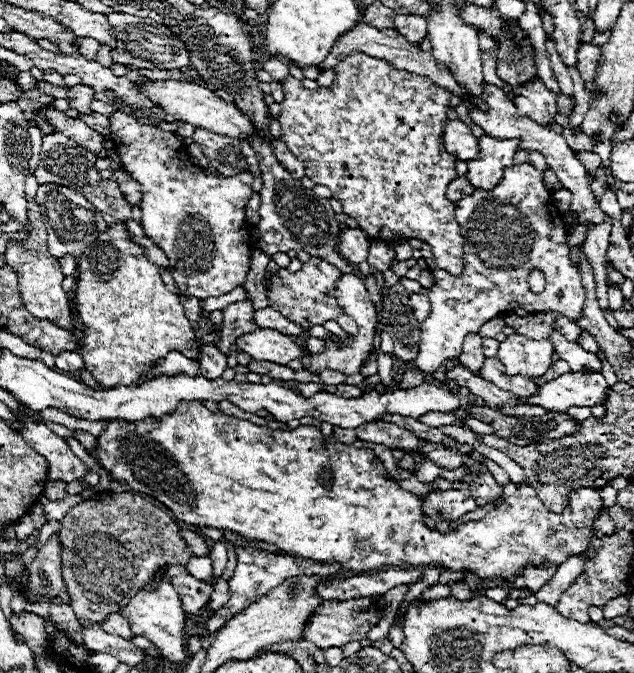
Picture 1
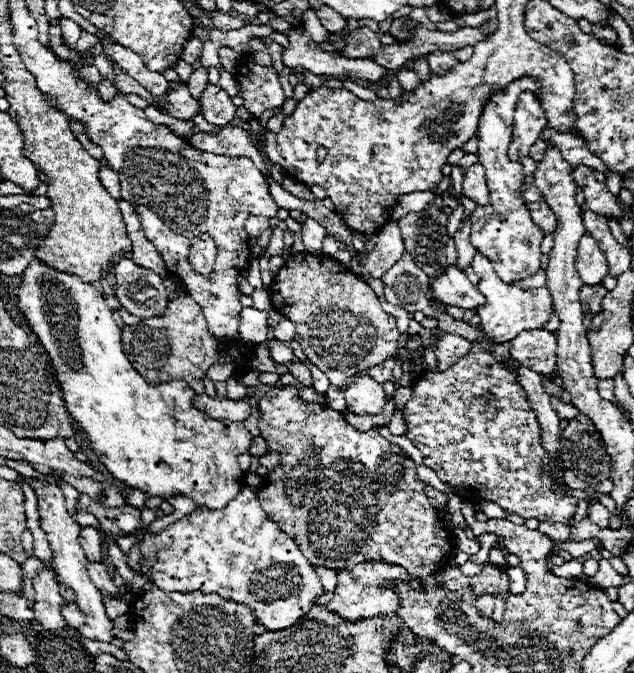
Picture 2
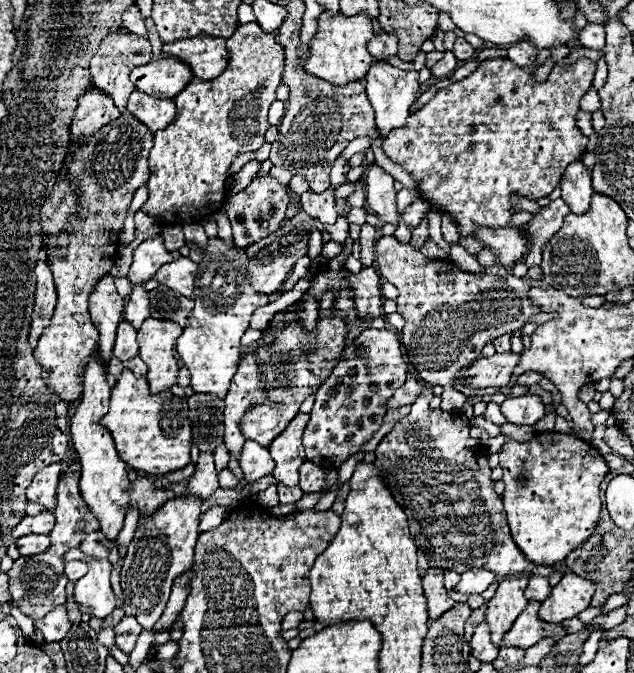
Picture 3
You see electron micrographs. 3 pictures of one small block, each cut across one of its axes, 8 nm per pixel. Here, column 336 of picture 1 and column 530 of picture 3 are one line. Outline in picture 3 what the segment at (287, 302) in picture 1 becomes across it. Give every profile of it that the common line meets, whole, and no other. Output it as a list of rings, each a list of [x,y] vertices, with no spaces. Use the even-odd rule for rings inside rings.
[[[384,236],[376,244],[376,262],[380,276],[398,288],[398,314],[406,320],[402,344],[408,362],[424,382],[448,386],[456,374],[480,358],[480,350],[500,334],[518,332],[540,308],[530,304],[530,280],[542,278],[540,268],[530,268],[524,278],[516,276],[476,276],[462,272],[448,260],[428,260],[410,244],[398,244]]]

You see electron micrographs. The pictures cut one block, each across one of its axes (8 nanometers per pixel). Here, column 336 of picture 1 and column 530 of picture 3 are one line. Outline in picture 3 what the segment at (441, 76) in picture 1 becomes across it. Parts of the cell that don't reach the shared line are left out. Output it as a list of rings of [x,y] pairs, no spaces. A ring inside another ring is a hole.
[[[520,40],[516,42],[516,46],[508,46],[508,58],[518,66],[532,64],[536,60],[536,52],[538,50],[532,50],[532,42],[528,40]]]

